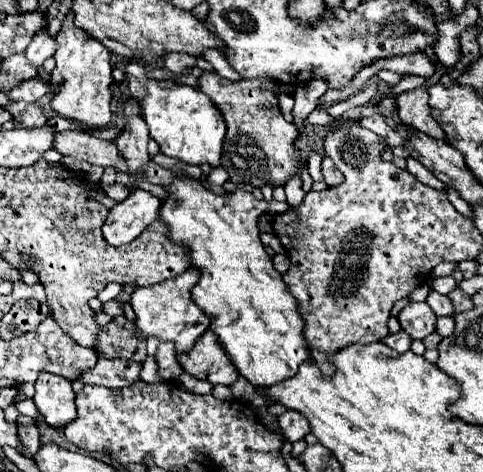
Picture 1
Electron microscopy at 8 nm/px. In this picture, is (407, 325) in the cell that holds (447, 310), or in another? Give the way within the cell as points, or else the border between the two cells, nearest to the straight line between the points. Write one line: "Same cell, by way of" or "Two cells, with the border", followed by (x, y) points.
Two cells, with the border (426, 301), (430, 305), (430, 308), (432, 308), (434, 314), (436, 314), (437, 317)

